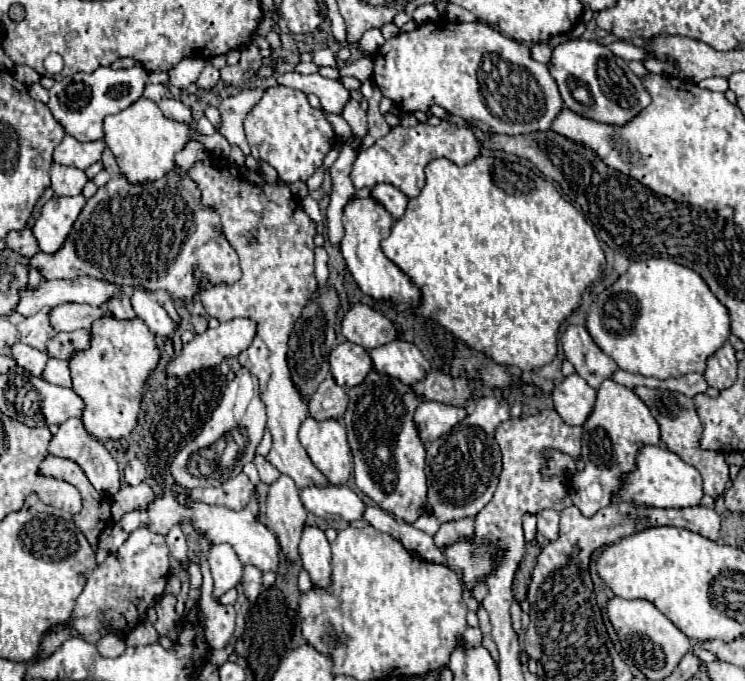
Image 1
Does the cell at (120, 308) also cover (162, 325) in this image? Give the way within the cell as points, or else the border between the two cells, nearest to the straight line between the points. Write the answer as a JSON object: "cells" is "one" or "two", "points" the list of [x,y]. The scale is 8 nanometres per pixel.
{"cells":"two","points":[[129,292],[131,304],[133,305],[135,312],[137,313],[137,317]]}

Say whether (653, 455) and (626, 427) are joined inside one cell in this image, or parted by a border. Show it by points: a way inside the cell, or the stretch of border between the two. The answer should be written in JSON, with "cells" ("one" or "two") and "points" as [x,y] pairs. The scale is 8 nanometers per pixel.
{"cells":"two","points":[[614,503],[617,492],[624,484],[624,477],[627,477],[637,469],[637,456],[639,452],[645,446],[659,445]]}

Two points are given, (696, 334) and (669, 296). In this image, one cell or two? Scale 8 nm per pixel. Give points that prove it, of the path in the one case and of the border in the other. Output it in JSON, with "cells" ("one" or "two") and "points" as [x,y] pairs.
{"cells":"one","points":[[699,333]]}

